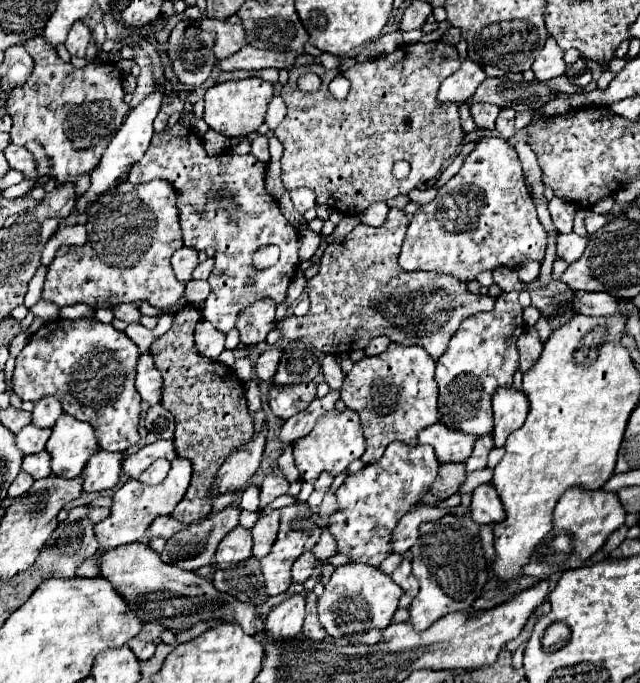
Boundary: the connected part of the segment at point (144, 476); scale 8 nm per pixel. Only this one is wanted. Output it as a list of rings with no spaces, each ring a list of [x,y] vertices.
[[[159,459],[147,471],[141,473],[139,481],[145,483],[145,485],[157,485],[157,483],[161,483],[167,477],[167,473],[169,473],[169,461],[167,459]]]

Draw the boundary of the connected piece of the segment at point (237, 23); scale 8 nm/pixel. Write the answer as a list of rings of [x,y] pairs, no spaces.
[[[237,15],[225,19],[225,21],[215,21],[215,19],[203,19],[199,21],[199,29],[211,31],[217,37],[215,43],[215,57],[227,59],[233,53],[237,53],[247,41],[245,41],[245,29],[241,25],[241,19]]]

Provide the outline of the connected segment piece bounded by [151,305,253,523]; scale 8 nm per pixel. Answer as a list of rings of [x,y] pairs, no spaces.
[[[185,305],[175,317],[171,329],[157,337],[151,345],[151,355],[155,367],[163,377],[163,399],[161,405],[169,409],[175,417],[175,449],[179,457],[185,457],[193,463],[191,485],[173,511],[173,517],[181,523],[195,523],[209,515],[211,511],[211,485],[215,481],[217,469],[225,463],[225,457],[235,449],[249,443],[253,437],[253,419],[247,411],[245,387],[237,379],[231,367],[213,363],[201,357],[193,343],[195,325],[201,321],[201,311],[193,305]]]

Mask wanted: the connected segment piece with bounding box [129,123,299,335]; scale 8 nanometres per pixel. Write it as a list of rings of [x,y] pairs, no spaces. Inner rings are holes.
[[[177,123],[169,131],[157,133],[151,139],[151,145],[143,159],[131,167],[129,181],[133,185],[149,183],[153,179],[165,179],[177,189],[177,209],[181,215],[183,243],[195,251],[215,251],[215,269],[207,279],[211,293],[205,299],[203,317],[217,331],[227,335],[235,327],[237,317],[245,311],[245,307],[249,307],[257,299],[271,299],[275,303],[285,301],[287,287],[295,277],[299,265],[299,235],[265,191],[263,163],[259,163],[251,153],[221,153],[209,157],[197,133]],[[191,189],[195,189],[195,193],[187,195]],[[263,245],[281,247],[281,261],[277,261],[277,265],[269,267],[267,271],[255,271],[251,257]],[[249,277],[255,279],[253,285],[245,285]]]

